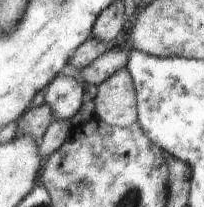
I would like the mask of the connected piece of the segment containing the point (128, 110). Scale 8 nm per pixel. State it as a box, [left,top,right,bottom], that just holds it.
[93,67,138,128]

